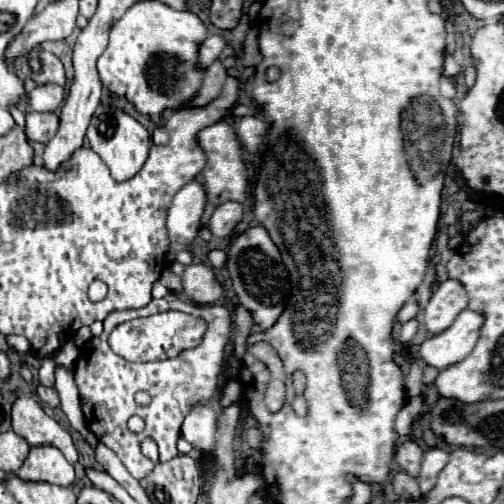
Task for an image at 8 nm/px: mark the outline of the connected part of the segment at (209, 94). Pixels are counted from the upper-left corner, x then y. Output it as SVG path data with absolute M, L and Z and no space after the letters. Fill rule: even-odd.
M216 59L216 61L206 69L206 77L204 77L202 89L200 89L200 93L190 101L190 105L202 107L202 105L210 103L212 99L216 99L216 95L220 95L220 91L222 91L222 85L224 85L224 81L226 81L226 75L228 75L228 73L226 73L222 61Z

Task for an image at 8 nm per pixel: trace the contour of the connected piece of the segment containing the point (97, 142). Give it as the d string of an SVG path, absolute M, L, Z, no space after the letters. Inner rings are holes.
M98 105L96 113L90 121L86 137L90 141L92 151L96 151L102 157L102 161L108 165L108 169L116 181L132 179L142 169L142 165L146 163L150 147L152 147L150 133L134 117L126 115L120 109L106 107L106 105Z

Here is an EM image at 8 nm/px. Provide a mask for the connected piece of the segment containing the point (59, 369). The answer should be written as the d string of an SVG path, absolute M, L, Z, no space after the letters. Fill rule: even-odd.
M56 365L56 389L58 389L58 395L60 395L60 407L62 411L66 413L70 425L80 431L84 435L84 439L94 447L98 443L98 439L88 431L86 427L86 419L80 411L80 397L78 397L78 389L74 385L74 377L72 377L72 371L64 365Z

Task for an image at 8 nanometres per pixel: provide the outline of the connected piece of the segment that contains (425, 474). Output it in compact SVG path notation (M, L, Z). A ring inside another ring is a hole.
M430 447L426 453L424 453L424 463L422 463L422 471L418 475L418 483L420 483L420 489L424 493L428 493L434 485L436 485L436 479L438 479L438 473L442 471L442 467L448 463L450 455L440 449L440 447Z

